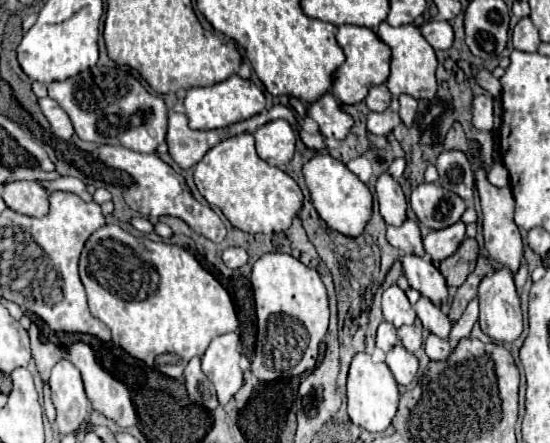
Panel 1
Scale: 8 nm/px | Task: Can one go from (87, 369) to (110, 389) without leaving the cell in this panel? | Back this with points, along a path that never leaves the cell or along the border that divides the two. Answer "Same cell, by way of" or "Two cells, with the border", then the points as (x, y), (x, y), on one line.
Same cell, by way of (106, 385)

